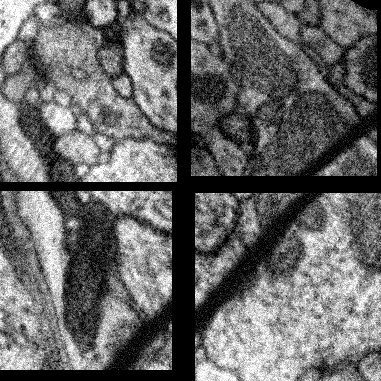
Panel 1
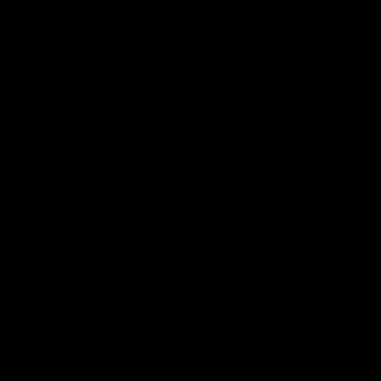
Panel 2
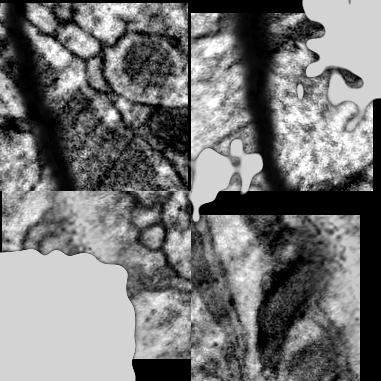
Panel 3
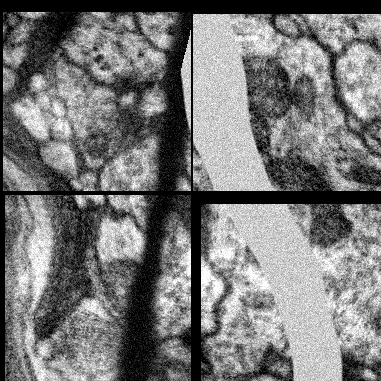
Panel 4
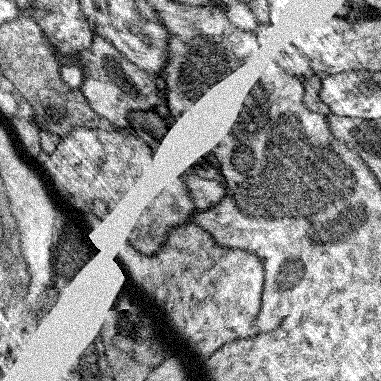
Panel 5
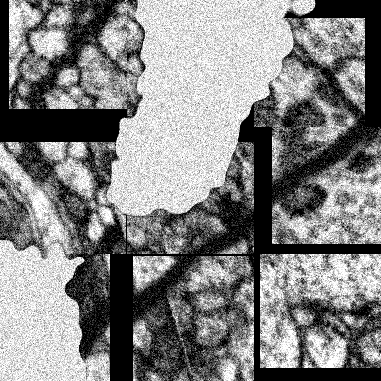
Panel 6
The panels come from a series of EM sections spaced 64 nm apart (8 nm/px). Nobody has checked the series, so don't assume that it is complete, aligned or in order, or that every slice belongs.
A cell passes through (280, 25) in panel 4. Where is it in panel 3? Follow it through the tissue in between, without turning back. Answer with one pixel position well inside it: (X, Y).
(83, 45)

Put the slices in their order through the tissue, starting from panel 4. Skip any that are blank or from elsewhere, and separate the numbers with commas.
4, 6, 5, 3, 1

